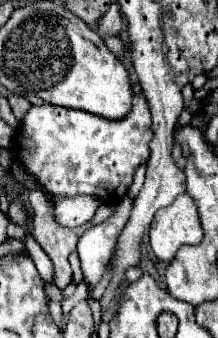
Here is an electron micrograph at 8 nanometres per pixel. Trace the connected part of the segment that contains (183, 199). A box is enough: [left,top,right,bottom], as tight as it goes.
[150,195,202,263]

